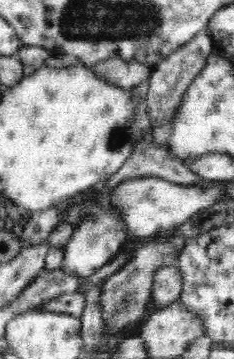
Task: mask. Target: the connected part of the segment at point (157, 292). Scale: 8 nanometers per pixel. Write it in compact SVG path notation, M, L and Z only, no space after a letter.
M164 265L157 270L152 283L153 309L163 309L180 298L182 279L175 265Z

